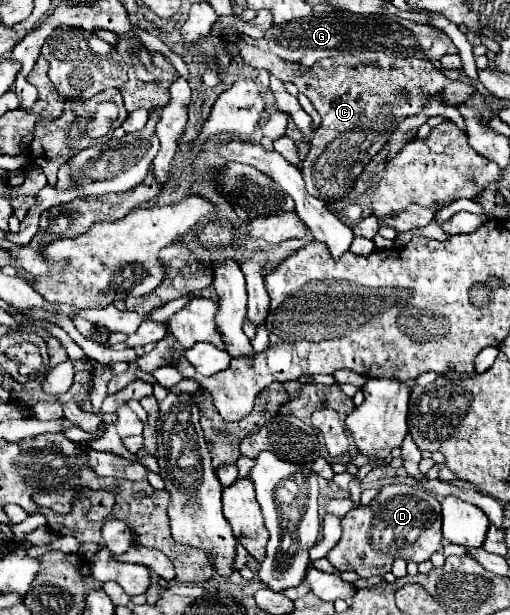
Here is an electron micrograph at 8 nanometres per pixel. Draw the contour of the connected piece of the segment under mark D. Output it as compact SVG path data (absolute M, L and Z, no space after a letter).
M386 485L370 505L352 509L342 519L342 539L326 555L338 571L354 571L360 577L382 575L392 569L396 557L422 563L434 551L442 551L440 503L418 485Z

